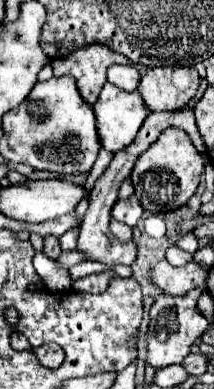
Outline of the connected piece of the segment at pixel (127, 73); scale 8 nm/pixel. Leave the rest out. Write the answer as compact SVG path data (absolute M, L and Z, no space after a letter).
M126 64L126 66L110 66L108 68L108 82L122 88L122 90L136 90L138 82L140 82L140 72L136 66Z

